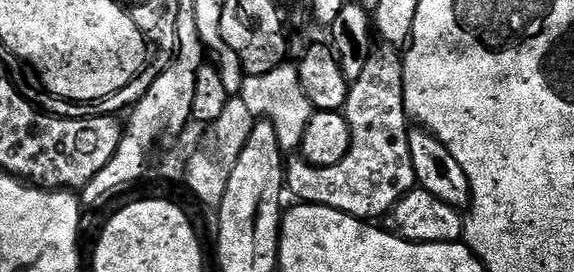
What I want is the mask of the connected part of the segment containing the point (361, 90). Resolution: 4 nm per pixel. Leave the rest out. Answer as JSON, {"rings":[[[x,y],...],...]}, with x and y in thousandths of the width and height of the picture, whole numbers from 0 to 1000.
{"rings":[[[662,162],[650,180],[648,202],[638,221],[638,250],[631,250],[631,279],[608,313],[606,375],[596,415],[606,438],[613,489],[610,559],[603,559],[599,585],[580,610],[549,610],[528,574],[503,577],[495,629],[498,699],[524,746],[573,757],[618,801],[655,809],[660,787],[674,772],[676,783],[688,776],[693,735],[707,724],[726,680],[721,603],[714,588],[714,438],[711,401],[704,393],[704,217],[688,165]]]}

